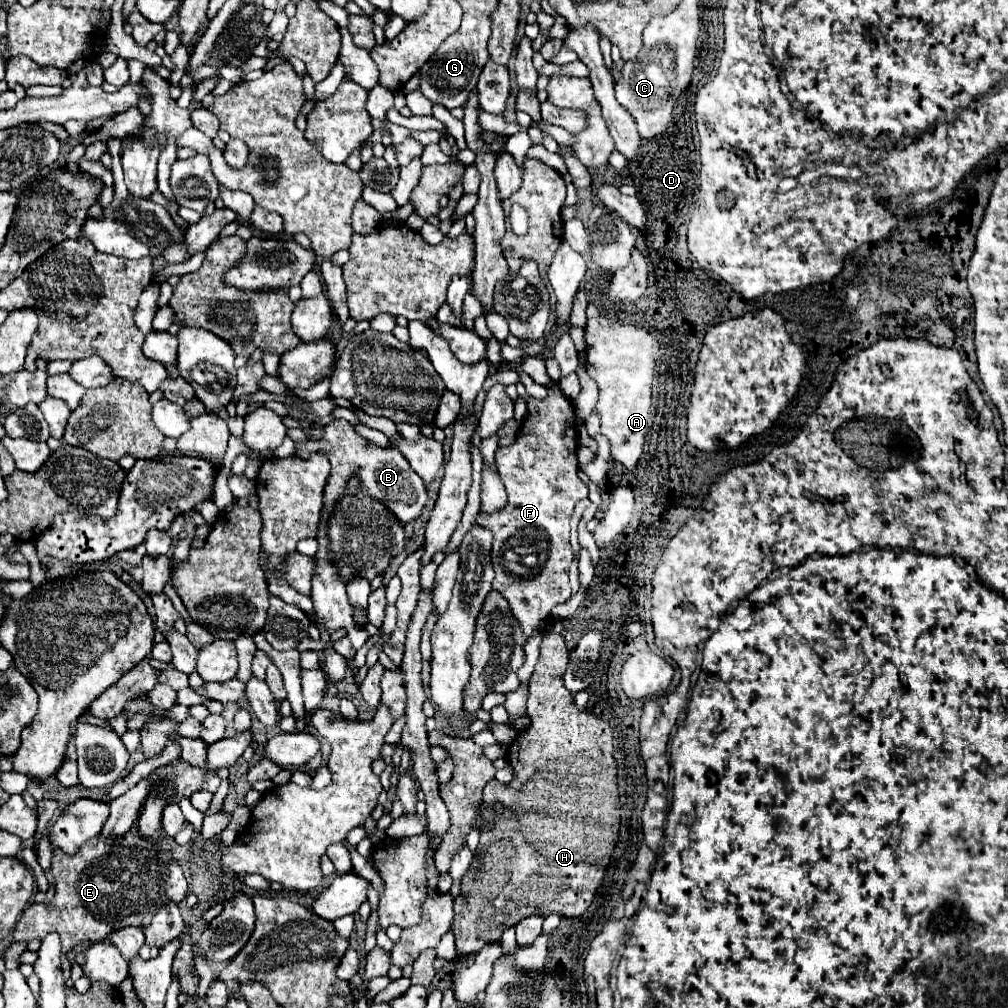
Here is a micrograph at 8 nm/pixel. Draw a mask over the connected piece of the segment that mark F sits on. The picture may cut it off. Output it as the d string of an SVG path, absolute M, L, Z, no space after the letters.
M549 390L545 400L529 398L527 416L521 424L515 444L507 448L499 446L495 454L499 476L507 488L505 510L499 510L497 514L479 512L475 518L475 524L491 528L495 534L491 550L491 562L495 570L493 590L507 598L525 634L539 630L549 618L551 608L571 596L571 512L575 504L589 494L587 484L583 484L577 476L575 424L573 406L563 392Z

